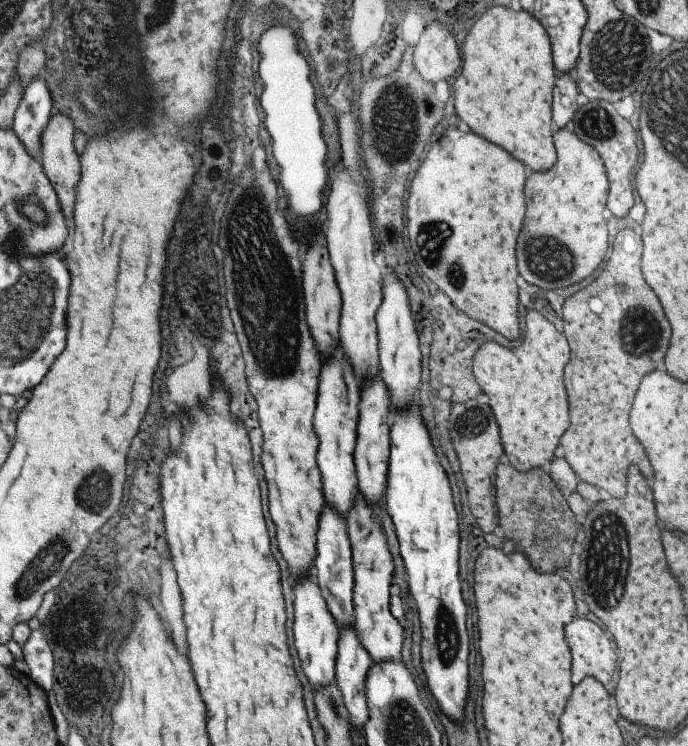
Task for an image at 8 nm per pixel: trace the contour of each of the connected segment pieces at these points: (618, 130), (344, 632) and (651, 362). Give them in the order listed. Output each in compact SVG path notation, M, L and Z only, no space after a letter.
M605 100L588 101L584 105L579 105L571 120L573 120L573 132L575 132L575 136L597 152L605 167L607 182L609 184L607 210L613 216L617 216L617 218L627 216L629 208L633 206L631 170L633 170L633 164L637 162L637 156L639 156L635 130L629 126L629 122L625 118L621 118L615 112L615 108L611 106L611 103Z
M353 624L349 628L339 628L334 676L349 714L349 724L355 728L362 728L369 714L364 684L371 663L369 654L359 644Z
M619 230L615 234L615 240L611 242L611 254L605 262L605 268L599 272L599 276L595 278L595 290L591 292L587 286L575 292L575 294L564 299L562 304L562 319L563 319L563 332L562 334L567 339L569 347L569 362L565 364L565 370L563 370L563 382L565 382L565 390L567 390L567 398L569 398L569 426L567 430L563 432L561 440L559 440L559 446L563 448L563 459L569 465L569 468L575 473L579 481L587 482L591 486L595 486L598 489L605 490L609 496L613 498L623 498L626 491L626 474L629 464L635 464L639 468L639 472L643 476L651 476L651 466L647 462L647 456L641 448L641 444L635 440L635 436L631 434L629 430L629 422L627 422L627 414L629 414L629 408L631 408L631 402L633 402L633 394L637 390L637 384L641 380L641 376L645 376L649 370L653 370L657 366L657 362L663 360L663 354L667 350L667 342L669 342L669 324L663 316L663 310L659 306L659 300L657 296L653 294L653 290L645 284L643 276L641 276L641 270L639 270L639 256L641 256L641 238L631 232L631 230Z

